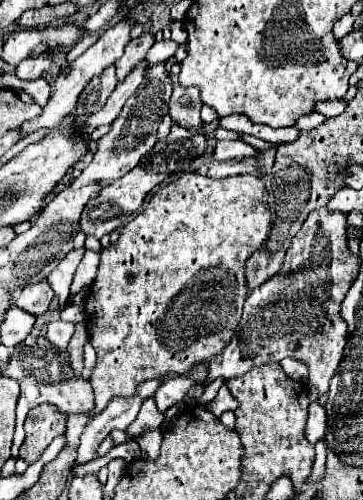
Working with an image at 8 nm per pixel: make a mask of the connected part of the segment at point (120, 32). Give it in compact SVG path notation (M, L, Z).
M122 21L122 23L114 25L114 27L110 27L86 53L82 53L76 61L72 61L72 63L58 75L58 79L56 79L56 83L54 83L54 89L52 89L52 95L50 95L48 103L46 103L44 109L42 109L42 115L38 115L36 119L26 121L26 123L22 125L22 137L30 135L30 133L34 133L34 131L38 131L38 129L54 129L54 127L58 127L68 115L72 115L74 109L76 109L78 95L80 95L82 89L88 85L88 81L90 81L94 75L100 75L106 67L114 65L114 63L122 57L124 45L130 41L130 31L132 31L132 27L134 27L134 23L130 23L130 21Z

